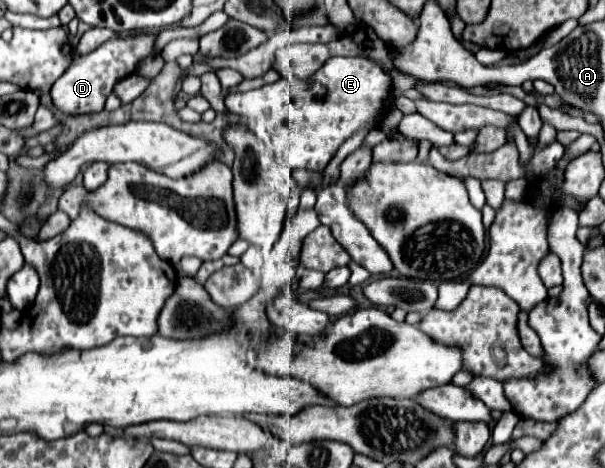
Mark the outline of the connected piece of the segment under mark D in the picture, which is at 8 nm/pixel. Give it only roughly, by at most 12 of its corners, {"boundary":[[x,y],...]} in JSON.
{"boundary":[[155,36],[109,40],[75,58],[53,106],[95,114],[153,52]]}

